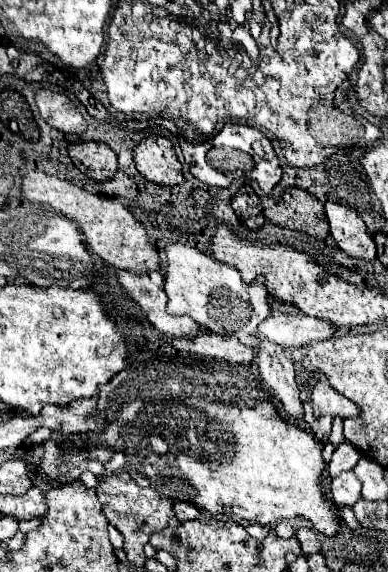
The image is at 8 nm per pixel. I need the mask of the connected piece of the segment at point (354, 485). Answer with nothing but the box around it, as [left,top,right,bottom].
[331,471,361,507]

